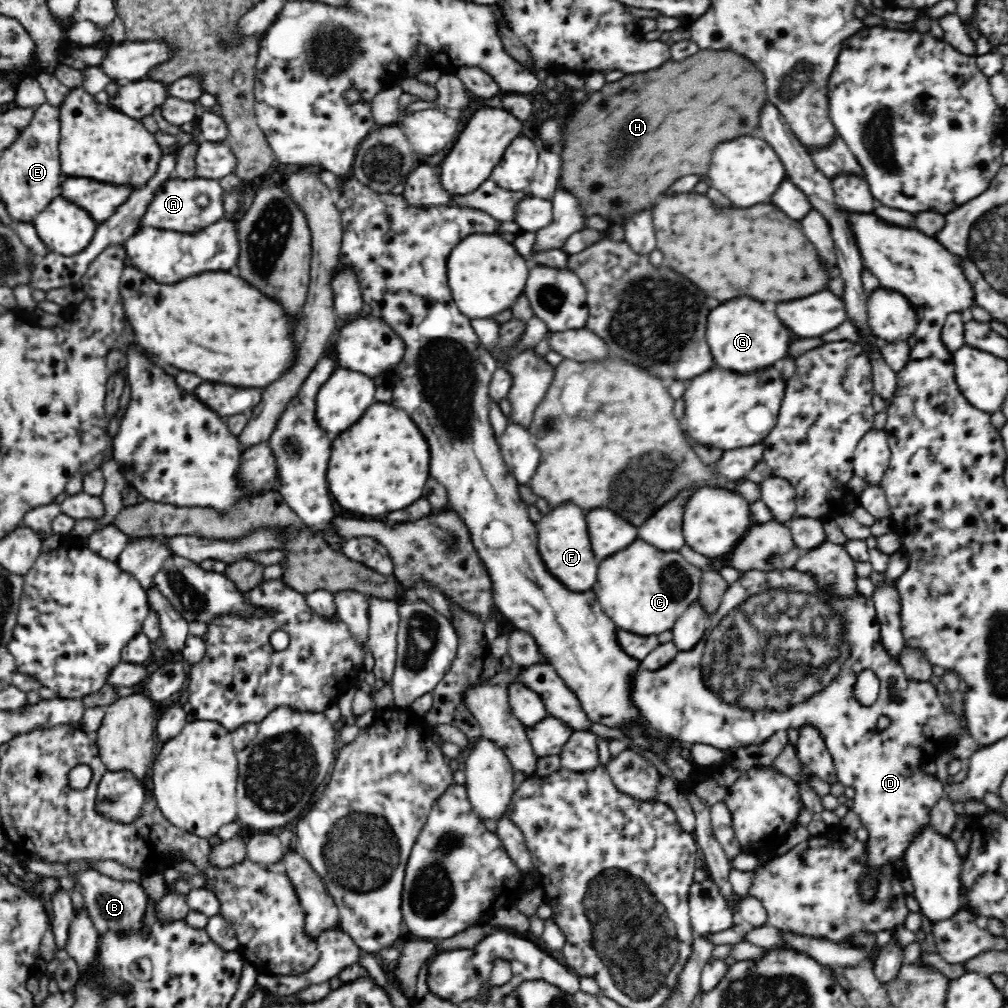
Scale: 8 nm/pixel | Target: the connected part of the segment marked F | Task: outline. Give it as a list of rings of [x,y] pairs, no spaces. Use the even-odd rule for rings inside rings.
[[[566,502],[544,514],[544,518],[536,526],[538,526],[538,550],[542,554],[544,564],[548,564],[548,572],[552,572],[572,592],[590,590],[596,582],[598,562],[590,546],[584,510],[572,502]]]

